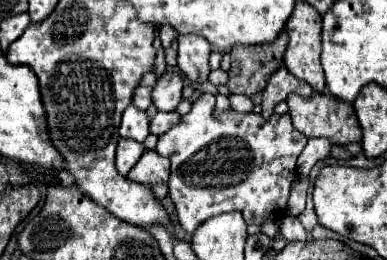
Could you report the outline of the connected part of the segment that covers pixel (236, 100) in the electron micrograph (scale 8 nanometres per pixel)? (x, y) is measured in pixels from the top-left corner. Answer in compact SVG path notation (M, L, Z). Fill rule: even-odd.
M230 95L230 105L232 105L232 109L236 109L236 111L240 111L240 113L250 113L252 111L252 101L248 99L248 97L244 97L244 95Z

